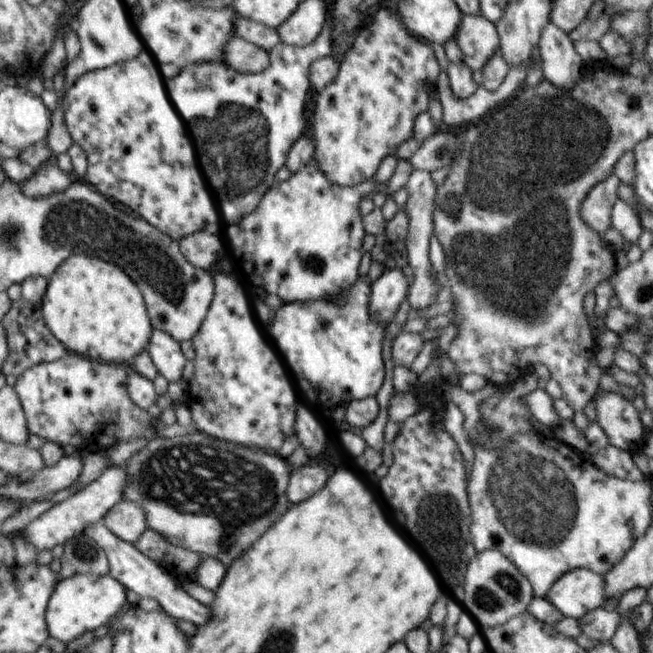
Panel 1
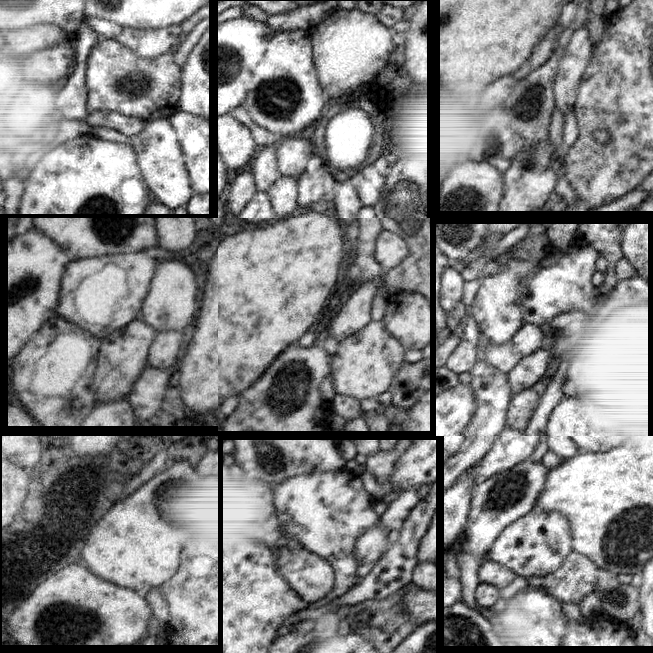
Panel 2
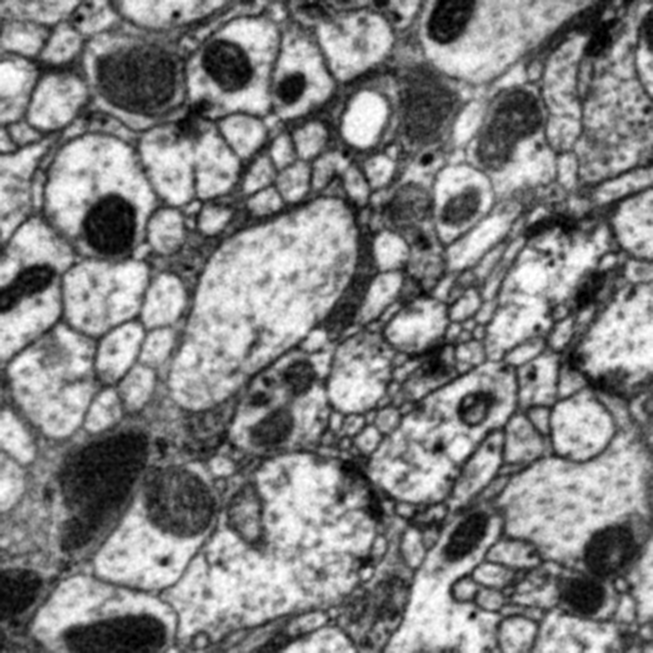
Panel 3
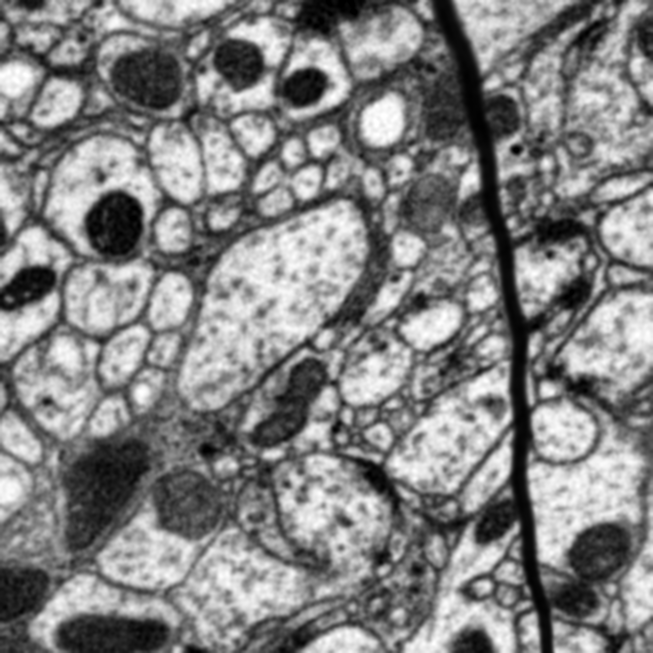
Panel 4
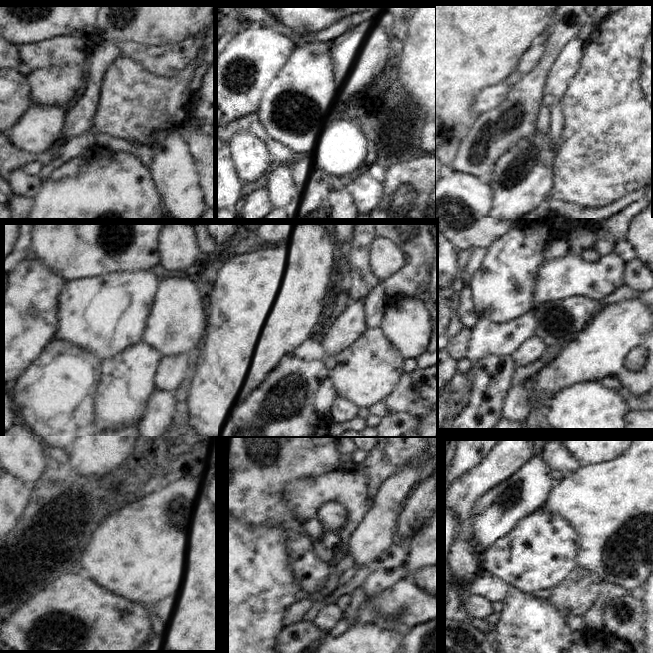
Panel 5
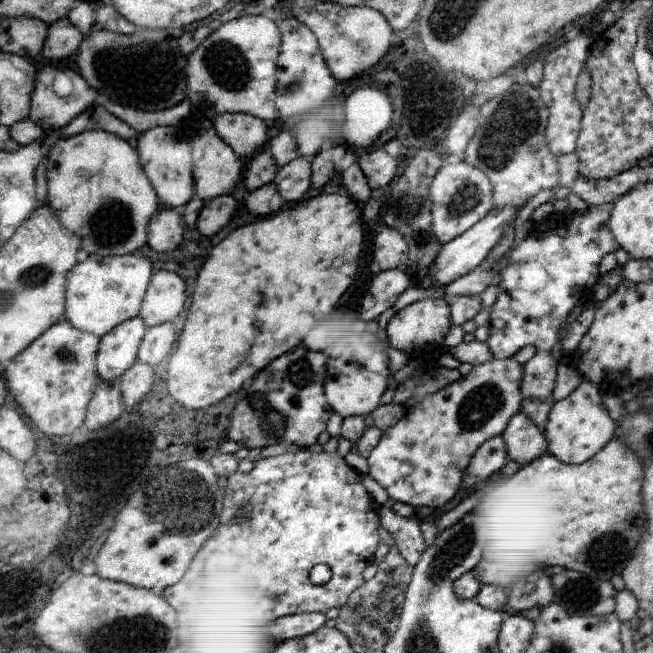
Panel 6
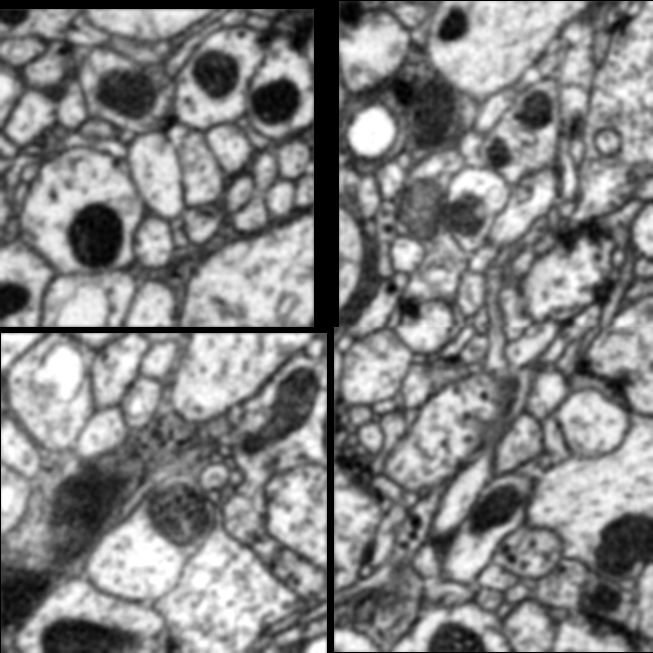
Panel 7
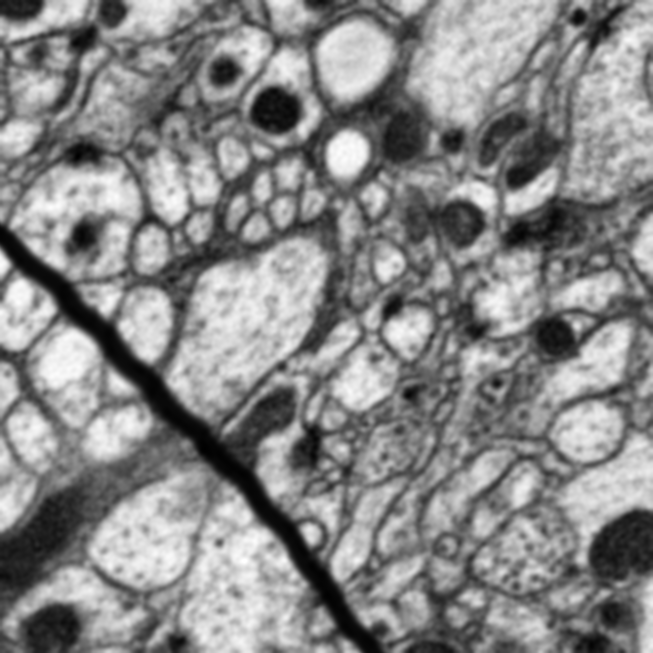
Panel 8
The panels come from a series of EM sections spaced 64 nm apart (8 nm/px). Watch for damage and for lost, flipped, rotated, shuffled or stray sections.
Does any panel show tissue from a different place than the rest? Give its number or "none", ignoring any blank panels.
1

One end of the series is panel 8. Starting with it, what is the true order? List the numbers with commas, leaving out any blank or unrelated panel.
8, 5, 2, 7, 4, 3, 6

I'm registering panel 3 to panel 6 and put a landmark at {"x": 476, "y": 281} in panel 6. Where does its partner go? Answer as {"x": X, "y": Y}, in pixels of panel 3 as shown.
{"x": 476, "y": 281}

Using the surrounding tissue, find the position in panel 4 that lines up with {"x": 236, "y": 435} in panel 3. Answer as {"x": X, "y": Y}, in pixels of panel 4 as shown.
{"x": 244, "y": 433}

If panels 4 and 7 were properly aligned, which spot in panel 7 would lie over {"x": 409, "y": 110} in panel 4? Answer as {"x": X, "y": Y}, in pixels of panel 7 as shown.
{"x": 397, "y": 116}

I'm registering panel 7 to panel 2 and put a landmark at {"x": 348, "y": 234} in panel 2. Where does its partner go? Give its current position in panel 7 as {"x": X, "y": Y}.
{"x": 366, "y": 240}

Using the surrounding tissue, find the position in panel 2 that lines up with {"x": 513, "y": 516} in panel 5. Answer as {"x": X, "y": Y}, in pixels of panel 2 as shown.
{"x": 517, "y": 505}

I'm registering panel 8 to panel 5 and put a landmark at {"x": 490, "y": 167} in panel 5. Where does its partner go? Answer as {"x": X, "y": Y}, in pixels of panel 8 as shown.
{"x": 497, "y": 168}

